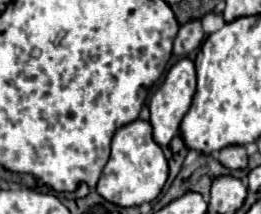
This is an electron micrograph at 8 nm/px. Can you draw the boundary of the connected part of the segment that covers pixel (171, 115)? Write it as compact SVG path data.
M189 58L179 60L167 72L163 84L149 100L153 140L159 146L167 146L179 132L179 124L189 110L195 94L195 66Z

